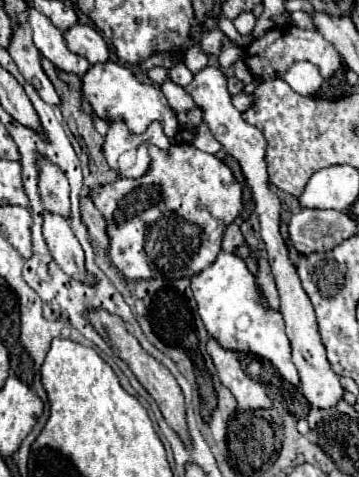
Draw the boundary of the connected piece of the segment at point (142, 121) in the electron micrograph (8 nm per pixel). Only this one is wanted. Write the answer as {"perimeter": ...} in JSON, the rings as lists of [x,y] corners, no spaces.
{"perimeter":[[[101,62],[87,70],[83,76],[83,96],[91,104],[93,112],[105,120],[119,120],[123,118],[131,132],[145,132],[151,122],[161,122],[163,130],[169,138],[175,138],[179,132],[177,114],[169,108],[169,102],[157,84],[143,84],[137,80],[131,68],[119,62]]]}

